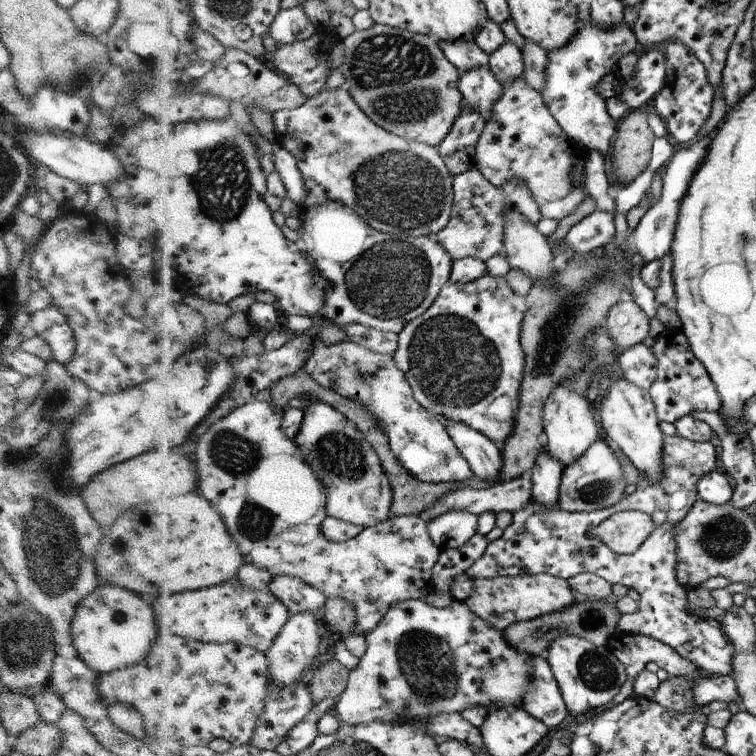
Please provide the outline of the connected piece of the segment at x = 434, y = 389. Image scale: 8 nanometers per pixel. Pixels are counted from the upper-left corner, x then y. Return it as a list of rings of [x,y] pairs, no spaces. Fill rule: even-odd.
[[[486,273],[472,282],[448,282],[444,285],[435,304],[404,329],[400,348],[395,354],[400,368],[408,375],[416,400],[434,417],[462,422],[502,446],[512,437],[516,412],[520,408],[520,388],[527,364],[527,356],[519,340],[524,314],[527,314],[526,299],[508,286],[505,277],[494,278]]]

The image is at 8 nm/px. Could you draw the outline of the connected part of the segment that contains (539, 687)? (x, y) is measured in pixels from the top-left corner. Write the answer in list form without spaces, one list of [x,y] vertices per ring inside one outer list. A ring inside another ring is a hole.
[[[532,655],[532,695],[524,701],[524,710],[532,715],[532,718],[540,719],[549,727],[556,728],[566,720],[567,706],[564,704],[559,683],[545,655]]]

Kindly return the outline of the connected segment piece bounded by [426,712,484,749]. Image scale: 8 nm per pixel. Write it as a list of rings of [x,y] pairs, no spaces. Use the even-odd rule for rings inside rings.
[[[438,714],[426,720],[426,731],[430,736],[444,736],[448,740],[458,740],[473,745],[478,749],[484,747],[484,740],[479,728],[470,724],[461,714]]]

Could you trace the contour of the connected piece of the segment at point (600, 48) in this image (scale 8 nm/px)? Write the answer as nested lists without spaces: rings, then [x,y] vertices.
[[[624,21],[614,28],[598,28],[590,23],[581,27],[568,46],[547,52],[546,82],[541,92],[543,101],[576,146],[598,150],[604,158],[608,155],[612,138],[617,135],[617,126],[608,115],[606,100],[596,88],[606,74],[617,69],[620,58],[639,50],[638,44],[633,29]]]

